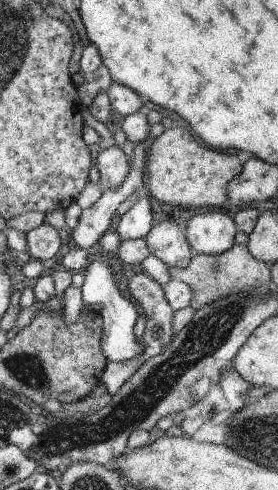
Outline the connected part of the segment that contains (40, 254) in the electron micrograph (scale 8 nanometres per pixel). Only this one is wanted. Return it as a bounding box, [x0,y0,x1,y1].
[25,223,59,261]

